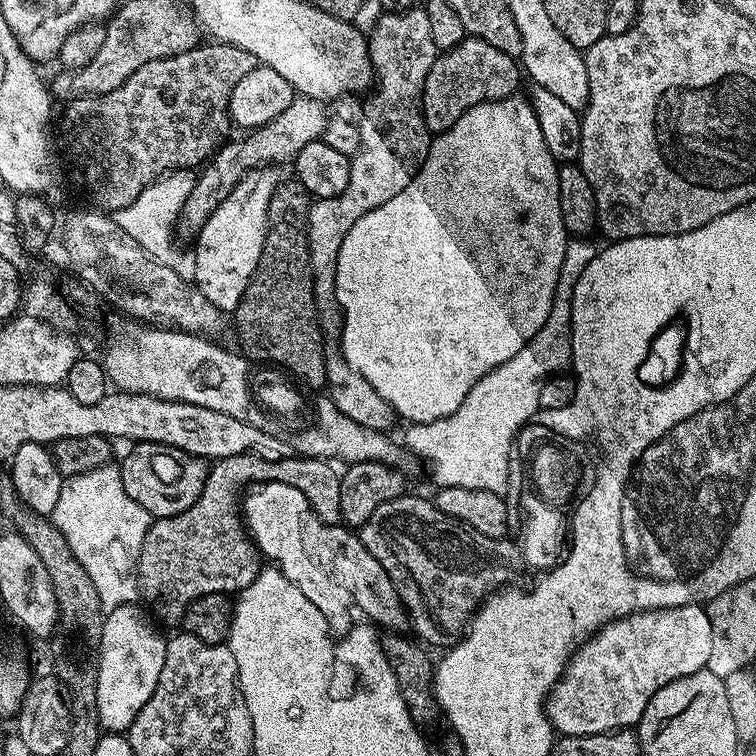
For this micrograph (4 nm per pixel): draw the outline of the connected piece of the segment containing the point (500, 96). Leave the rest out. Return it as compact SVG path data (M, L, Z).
M466 38L457 48L439 53L424 79L422 110L429 133L448 132L468 110L479 104L491 104L517 95L522 68L513 57L490 46L488 42Z

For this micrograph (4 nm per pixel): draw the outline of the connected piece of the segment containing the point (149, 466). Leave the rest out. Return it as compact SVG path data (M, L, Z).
M137 443L133 448L136 449L125 458L124 464L119 465L120 477L126 494L130 494L130 498L134 498L134 502L138 502L138 506L142 506L142 510L146 510L153 518L163 518L182 514L186 510L190 510L190 506L194 506L194 502L198 502L204 484L208 481L209 470L209 465L201 457L160 443Z

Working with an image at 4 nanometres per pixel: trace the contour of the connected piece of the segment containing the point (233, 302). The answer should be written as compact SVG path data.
M283 165L255 168L242 178L234 190L225 193L217 208L207 218L195 244L195 283L206 298L225 314L233 313L260 264L268 236L270 198L288 172Z

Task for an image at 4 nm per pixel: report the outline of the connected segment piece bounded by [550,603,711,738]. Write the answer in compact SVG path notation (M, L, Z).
M695 603L656 610L651 614L633 617L632 632L601 631L601 636L595 637L596 645L588 656L588 665L585 666L575 688L561 687L561 692L557 691L551 699L550 716L555 731L561 737L567 738L631 729L639 725L644 711L650 706L650 700L658 694L658 690L675 680L705 671L711 654L711 618L707 611L703 612L700 608L703 607Z

